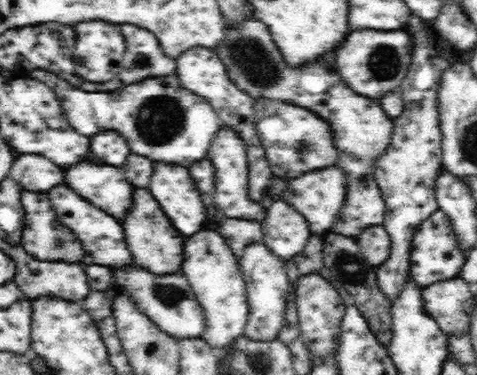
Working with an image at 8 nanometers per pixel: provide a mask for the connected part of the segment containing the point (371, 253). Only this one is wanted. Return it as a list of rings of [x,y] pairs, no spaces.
[[[382,225],[370,226],[354,239],[370,265],[380,265],[390,257],[390,237]]]

